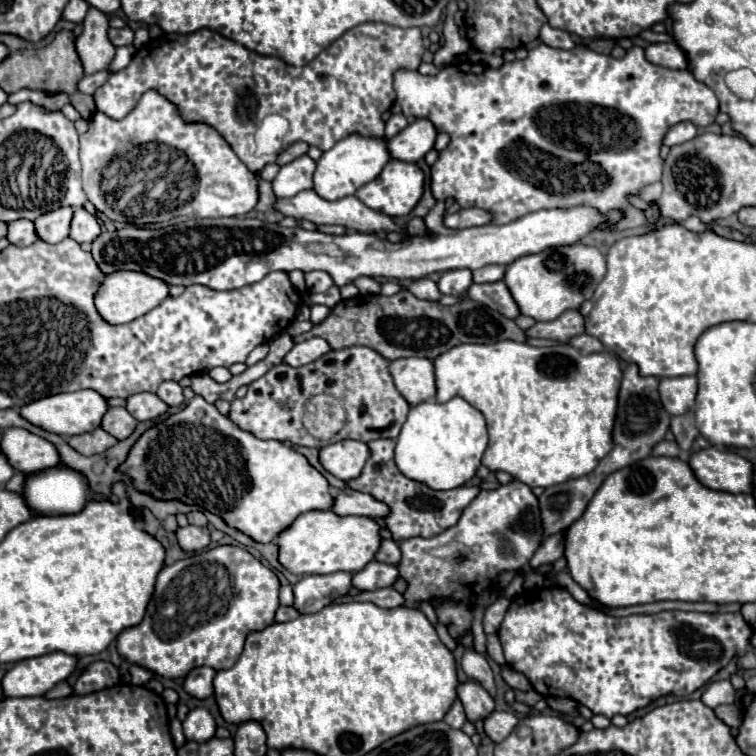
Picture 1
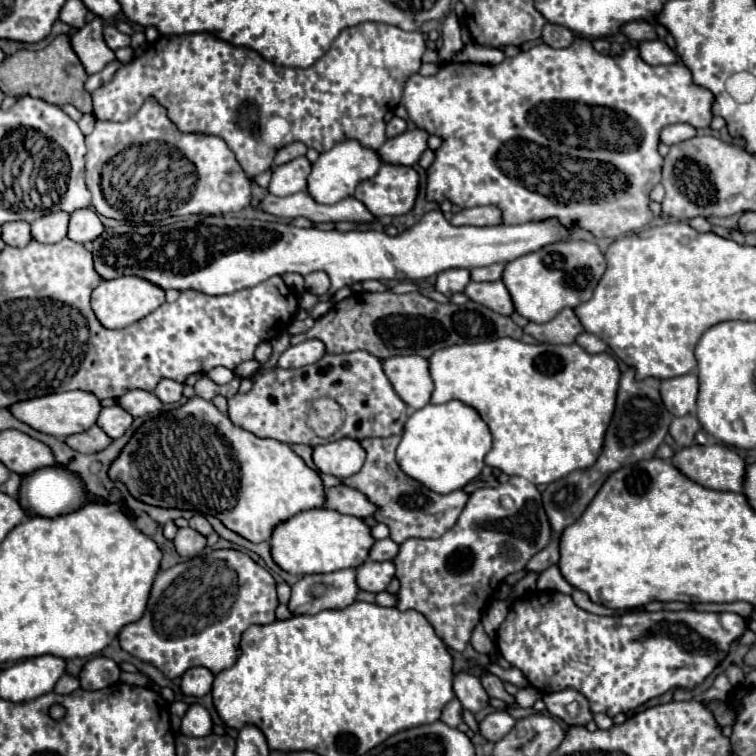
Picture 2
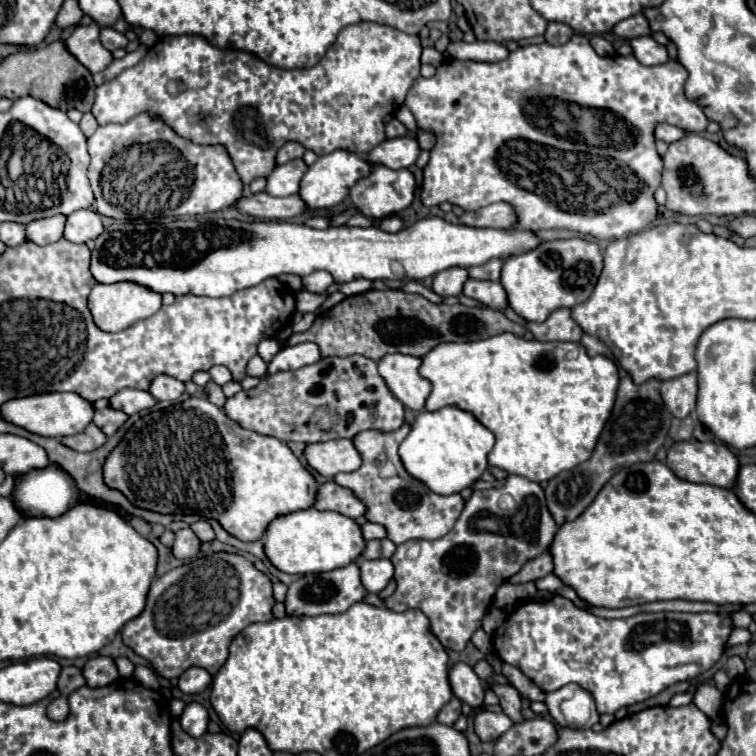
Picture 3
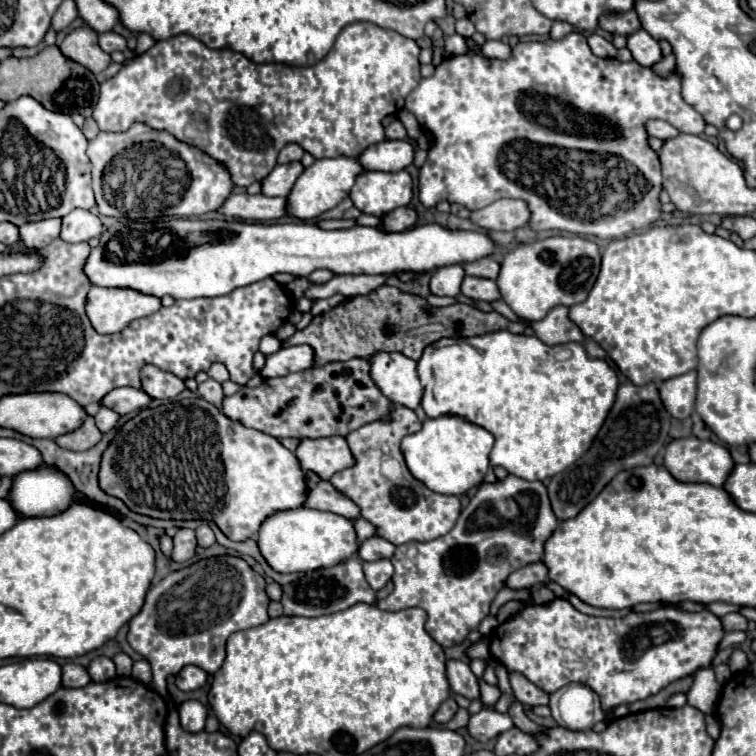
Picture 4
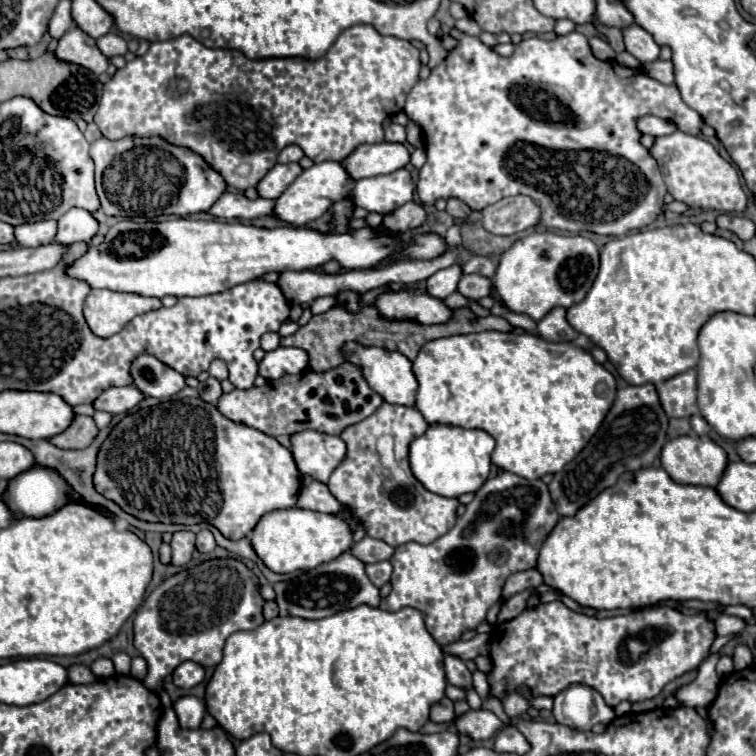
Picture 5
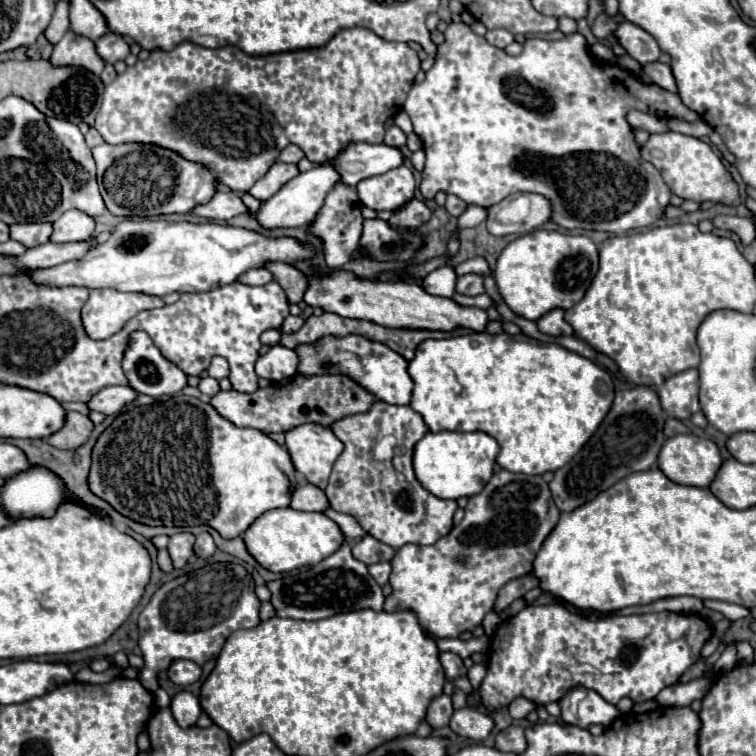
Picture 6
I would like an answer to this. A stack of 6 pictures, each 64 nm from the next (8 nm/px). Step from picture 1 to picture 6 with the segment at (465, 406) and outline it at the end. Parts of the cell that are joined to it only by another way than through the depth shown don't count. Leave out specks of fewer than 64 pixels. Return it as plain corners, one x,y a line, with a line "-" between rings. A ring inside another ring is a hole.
428,432
414,446
414,472
420,484
438,498
458,500
478,494
492,478
498,456
498,442
486,432

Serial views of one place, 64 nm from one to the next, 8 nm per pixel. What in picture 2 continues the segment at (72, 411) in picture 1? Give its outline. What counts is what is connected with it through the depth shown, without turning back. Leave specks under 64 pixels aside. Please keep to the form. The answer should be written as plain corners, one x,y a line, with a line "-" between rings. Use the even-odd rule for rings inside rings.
74,390
74,392
60,392
60,394
48,394
48,396
24,400
20,404
14,404
10,410
20,422
26,422
34,430
40,430
40,432
56,436
56,438
66,438
66,436
84,432
90,426
94,426
102,406
100,406
100,400
96,396
92,396
90,392

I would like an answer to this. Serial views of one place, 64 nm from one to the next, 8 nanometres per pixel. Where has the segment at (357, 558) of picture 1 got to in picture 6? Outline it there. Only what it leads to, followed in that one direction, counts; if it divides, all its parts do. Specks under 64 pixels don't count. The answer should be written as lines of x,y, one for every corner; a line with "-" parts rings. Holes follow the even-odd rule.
276,508
264,512
246,530
244,542
248,552
270,572
290,572
302,566
318,564
320,560
332,556
336,548
344,542
340,526
320,512
300,512
294,508

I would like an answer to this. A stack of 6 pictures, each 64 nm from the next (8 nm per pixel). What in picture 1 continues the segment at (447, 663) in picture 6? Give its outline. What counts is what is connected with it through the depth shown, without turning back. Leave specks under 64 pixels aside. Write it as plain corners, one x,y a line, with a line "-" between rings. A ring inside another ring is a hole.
474,680
458,686
458,698
462,700
470,722
486,720
496,706
494,698
488,692
484,692
484,688
480,688
480,684
476,684

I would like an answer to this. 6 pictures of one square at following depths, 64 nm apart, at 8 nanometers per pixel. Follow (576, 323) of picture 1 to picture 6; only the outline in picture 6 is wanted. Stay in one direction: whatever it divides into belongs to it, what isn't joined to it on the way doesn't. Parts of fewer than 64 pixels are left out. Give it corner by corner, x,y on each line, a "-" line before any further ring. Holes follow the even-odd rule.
554,308
538,320
538,330
548,336
574,336
572,326
564,320
564,310

